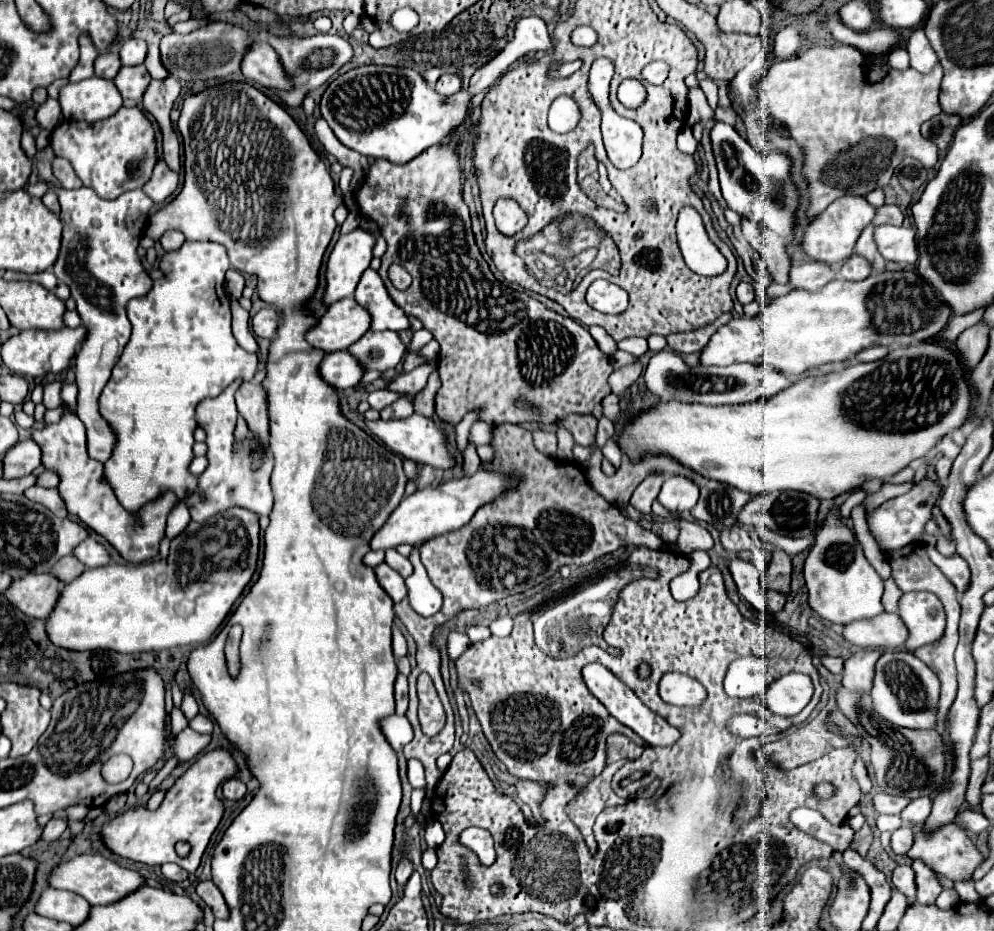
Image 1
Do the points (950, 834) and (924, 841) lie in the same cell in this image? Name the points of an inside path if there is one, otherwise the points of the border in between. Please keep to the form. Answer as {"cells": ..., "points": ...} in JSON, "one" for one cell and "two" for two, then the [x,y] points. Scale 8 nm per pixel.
{"cells":"one","points":[[939,836]]}

